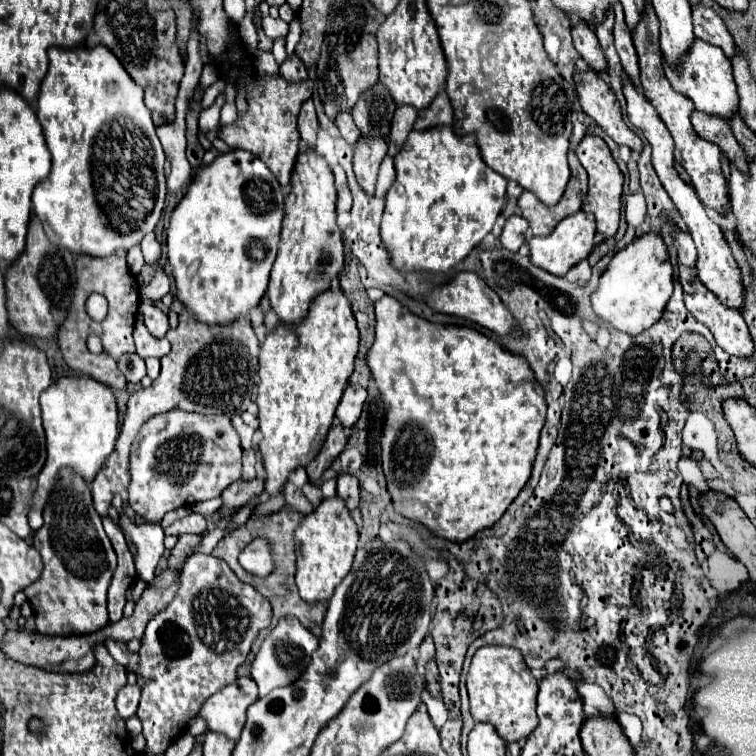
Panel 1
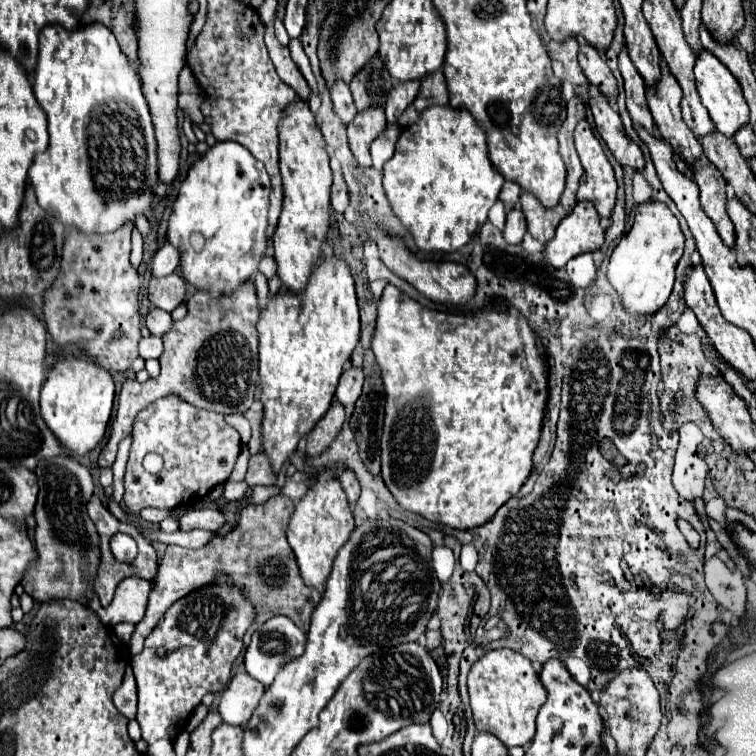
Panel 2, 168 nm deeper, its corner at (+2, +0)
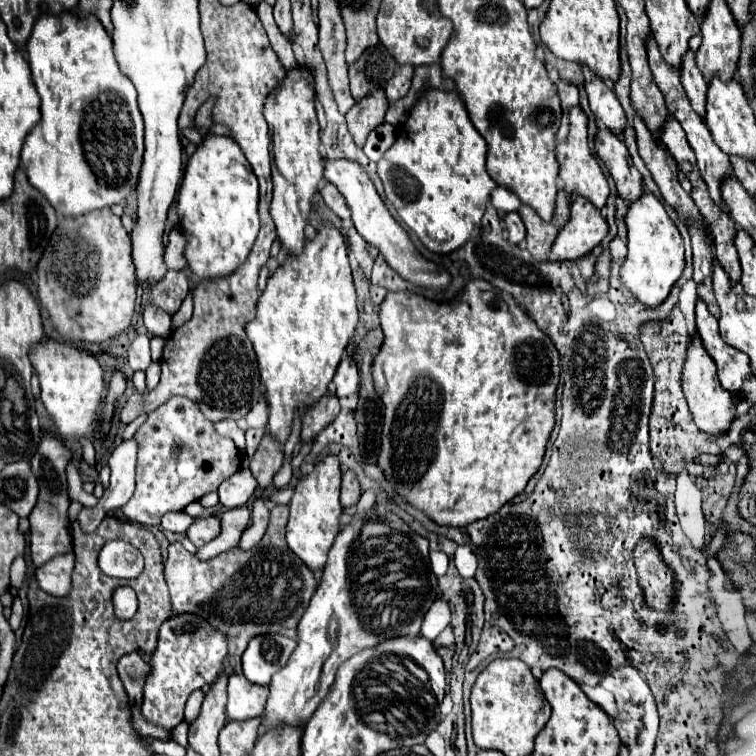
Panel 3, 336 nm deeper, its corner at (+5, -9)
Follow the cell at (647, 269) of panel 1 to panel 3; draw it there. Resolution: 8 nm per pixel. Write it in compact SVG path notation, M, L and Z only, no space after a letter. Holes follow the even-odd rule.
M645 191L635 203L629 205L625 223L629 231L629 253L619 269L621 281L637 301L647 307L659 307L685 267L681 233L651 191Z

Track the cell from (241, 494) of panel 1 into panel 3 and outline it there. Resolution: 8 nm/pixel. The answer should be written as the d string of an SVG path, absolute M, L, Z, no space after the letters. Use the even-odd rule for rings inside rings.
M263 437L253 459L251 459L251 473L257 479L261 489L267 489L273 485L273 477L283 465L283 451L277 441L271 441L271 437Z

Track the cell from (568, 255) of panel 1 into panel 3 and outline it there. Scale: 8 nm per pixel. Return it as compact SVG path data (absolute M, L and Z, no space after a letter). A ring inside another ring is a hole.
M583 199L573 201L571 219L559 231L553 243L553 255L557 261L575 261L591 253L607 235L607 221L601 213Z

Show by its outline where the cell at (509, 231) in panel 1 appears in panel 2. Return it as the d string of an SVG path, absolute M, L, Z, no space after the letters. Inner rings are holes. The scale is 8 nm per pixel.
M514 208L512 212L508 212L506 216L506 228L504 228L504 238L508 244L520 244L522 238L526 234L526 220L524 214Z

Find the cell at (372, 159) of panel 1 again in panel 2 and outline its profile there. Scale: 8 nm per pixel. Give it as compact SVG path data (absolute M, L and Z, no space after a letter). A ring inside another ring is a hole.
M366 108L366 112L358 112L356 118L348 124L348 140L350 150L360 166L372 166L370 160L370 144L384 130L386 116L384 108Z

